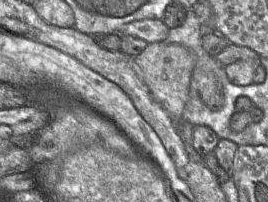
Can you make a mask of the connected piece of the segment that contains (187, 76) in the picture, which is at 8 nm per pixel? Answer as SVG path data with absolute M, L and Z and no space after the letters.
M155 42L147 44L145 49L134 57L134 62L154 99L174 121L179 122L189 95L192 70L195 66L194 54L180 44Z

